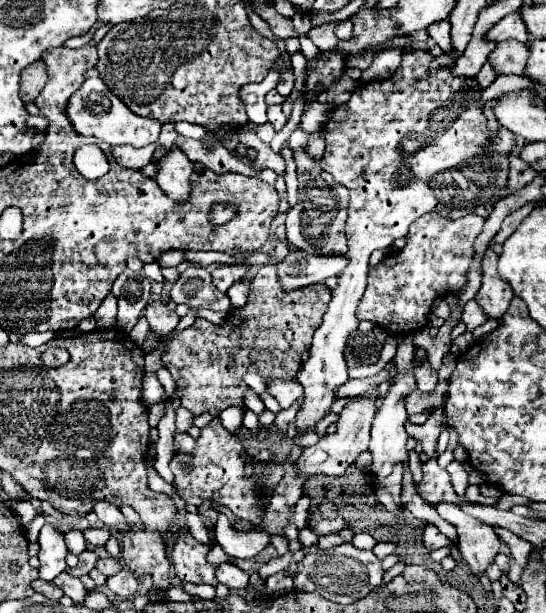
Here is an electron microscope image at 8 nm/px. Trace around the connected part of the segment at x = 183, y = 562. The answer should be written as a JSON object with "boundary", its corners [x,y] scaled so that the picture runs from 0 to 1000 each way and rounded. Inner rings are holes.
{"boundary":[[[326,860],[326,863],[330,863],[330,876],[319,883],[319,892],[315,892],[315,918],[319,918],[322,938],[333,948],[396,954],[399,951],[392,941],[396,925],[377,915],[385,889],[363,886],[352,873],[344,873],[341,860]]]}

